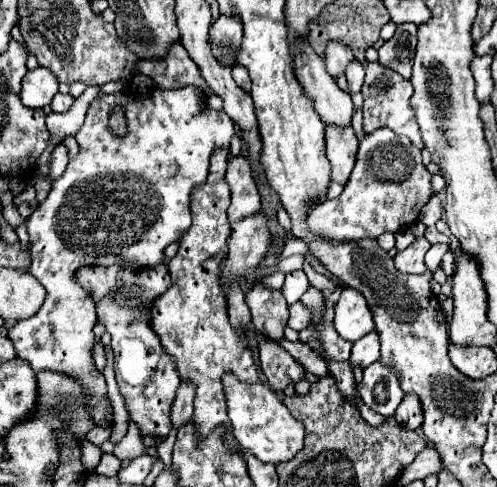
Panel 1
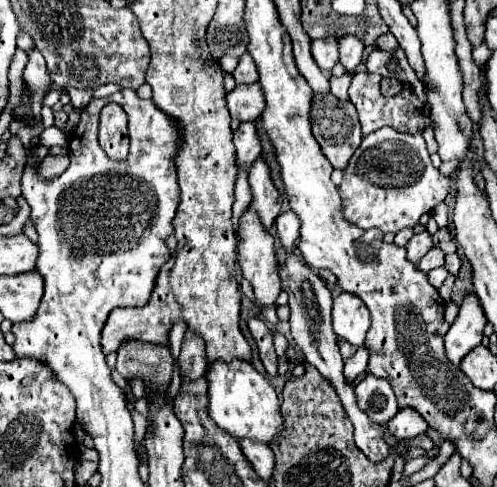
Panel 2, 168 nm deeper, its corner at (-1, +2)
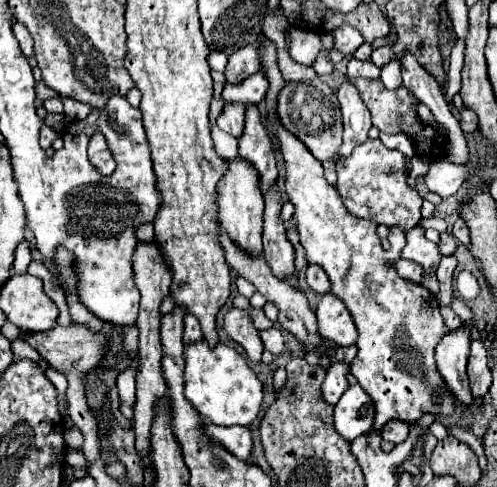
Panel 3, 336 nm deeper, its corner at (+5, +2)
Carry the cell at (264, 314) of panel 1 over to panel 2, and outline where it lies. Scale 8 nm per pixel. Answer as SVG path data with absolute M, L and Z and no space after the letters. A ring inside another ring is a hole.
M246 210L242 220L240 220L240 244L238 244L240 252L238 252L238 262L242 266L242 274L244 278L252 284L254 288L254 298L256 298L256 306L258 308L268 308L268 306L276 306L278 294L282 290L282 282L280 276L276 272L276 254L274 254L274 238L262 230L262 226L258 226L258 218L254 218L254 210Z

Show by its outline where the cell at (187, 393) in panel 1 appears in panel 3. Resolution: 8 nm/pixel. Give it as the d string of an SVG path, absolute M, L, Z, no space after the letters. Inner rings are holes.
M190 312L184 316L184 342L198 342L202 340L202 330L200 324L196 322L196 316Z

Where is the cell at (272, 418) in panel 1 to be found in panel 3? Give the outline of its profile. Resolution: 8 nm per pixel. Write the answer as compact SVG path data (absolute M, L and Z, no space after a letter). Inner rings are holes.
M206 340L184 344L184 396L198 414L218 426L248 426L262 404L262 382L234 348L218 342L214 348Z

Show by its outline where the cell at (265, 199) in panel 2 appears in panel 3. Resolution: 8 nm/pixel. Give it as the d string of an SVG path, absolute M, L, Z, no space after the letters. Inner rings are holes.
M256 104L246 106L246 124L244 132L238 138L238 154L252 162L252 166L260 172L260 186L268 190L272 180L278 176L276 168L276 146L262 124L262 116Z

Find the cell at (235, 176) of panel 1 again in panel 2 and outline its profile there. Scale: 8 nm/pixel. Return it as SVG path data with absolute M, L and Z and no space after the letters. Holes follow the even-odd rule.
M242 122L234 132L234 148L236 148L236 168L252 168L256 158L260 156L260 138L254 122Z

